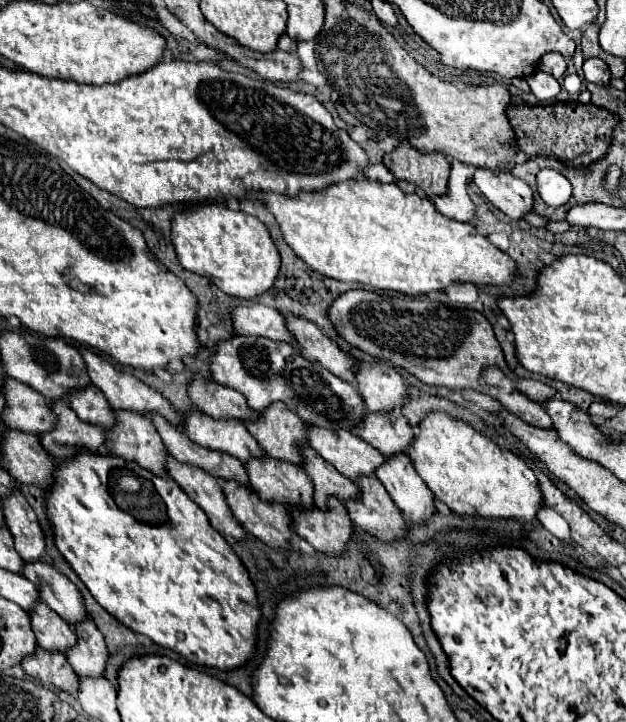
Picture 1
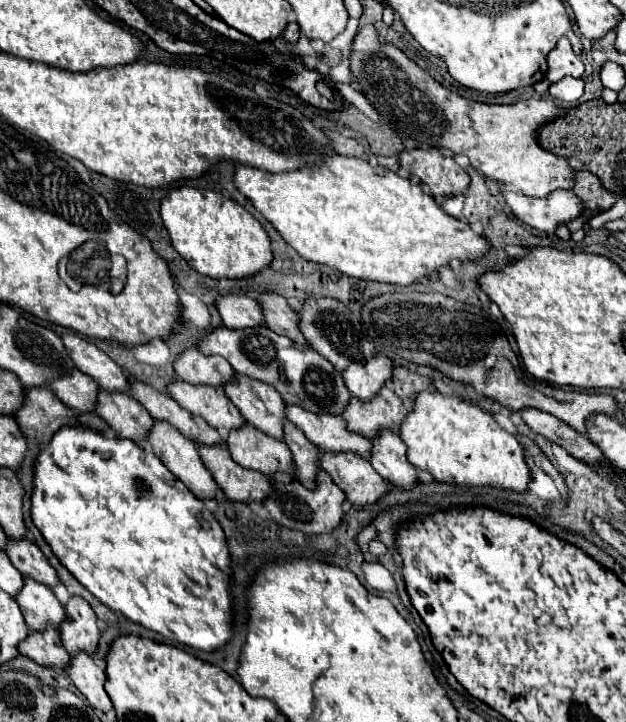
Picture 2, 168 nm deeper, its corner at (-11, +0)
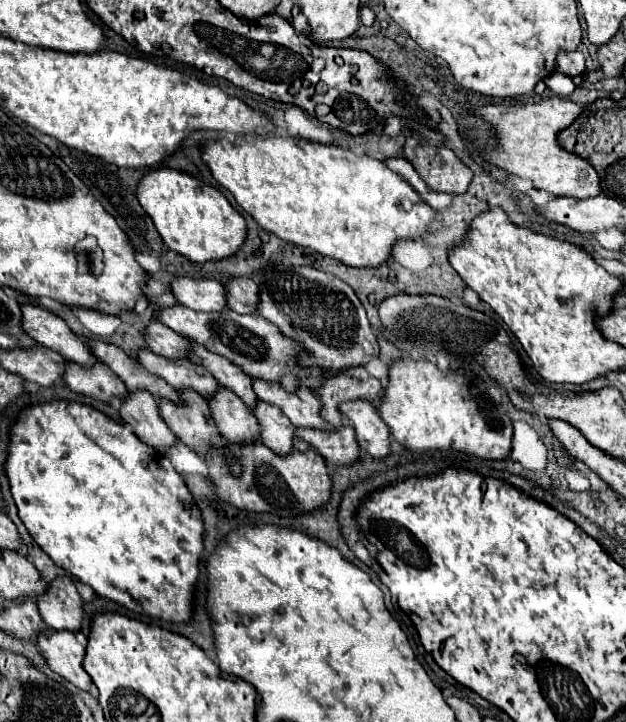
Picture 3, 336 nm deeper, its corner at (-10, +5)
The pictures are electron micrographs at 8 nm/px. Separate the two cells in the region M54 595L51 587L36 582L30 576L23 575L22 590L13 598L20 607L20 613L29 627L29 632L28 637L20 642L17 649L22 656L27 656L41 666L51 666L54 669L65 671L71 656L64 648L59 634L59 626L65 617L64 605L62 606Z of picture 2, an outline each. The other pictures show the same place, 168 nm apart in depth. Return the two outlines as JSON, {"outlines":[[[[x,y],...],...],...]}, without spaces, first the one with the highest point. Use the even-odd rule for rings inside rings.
{"outlines":[[[[23,575],[22,590],[13,598],[29,629],[43,631],[48,625],[59,628],[65,617],[64,605],[54,595],[51,587]]],[[[48,625],[43,631],[29,629],[28,637],[17,647],[22,656],[27,656],[41,666],[51,666],[65,671],[70,654],[61,642],[59,628]]]]}

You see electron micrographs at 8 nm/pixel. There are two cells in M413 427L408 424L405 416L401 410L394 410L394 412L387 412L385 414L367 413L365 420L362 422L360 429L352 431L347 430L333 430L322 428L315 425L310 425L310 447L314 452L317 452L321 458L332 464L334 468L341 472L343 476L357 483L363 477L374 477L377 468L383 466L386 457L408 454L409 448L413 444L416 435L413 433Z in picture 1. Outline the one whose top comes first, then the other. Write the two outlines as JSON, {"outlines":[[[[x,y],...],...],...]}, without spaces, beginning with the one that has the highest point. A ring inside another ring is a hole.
{"outlines":[[[[401,410],[385,414],[367,413],[354,434],[385,457],[408,454],[416,435]]],[[[310,425],[309,442],[314,452],[317,452],[321,458],[332,464],[338,472],[355,483],[363,477],[374,477],[377,468],[383,466],[386,461],[385,456],[352,431],[333,430]]]]}

